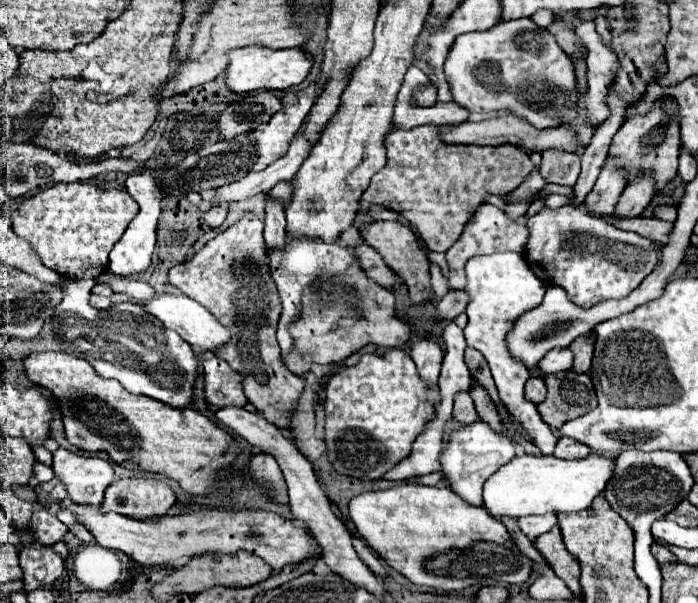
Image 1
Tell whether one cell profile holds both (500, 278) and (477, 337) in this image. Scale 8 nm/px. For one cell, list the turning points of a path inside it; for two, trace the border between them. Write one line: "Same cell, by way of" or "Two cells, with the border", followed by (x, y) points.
Same cell, by way of (489, 310)

